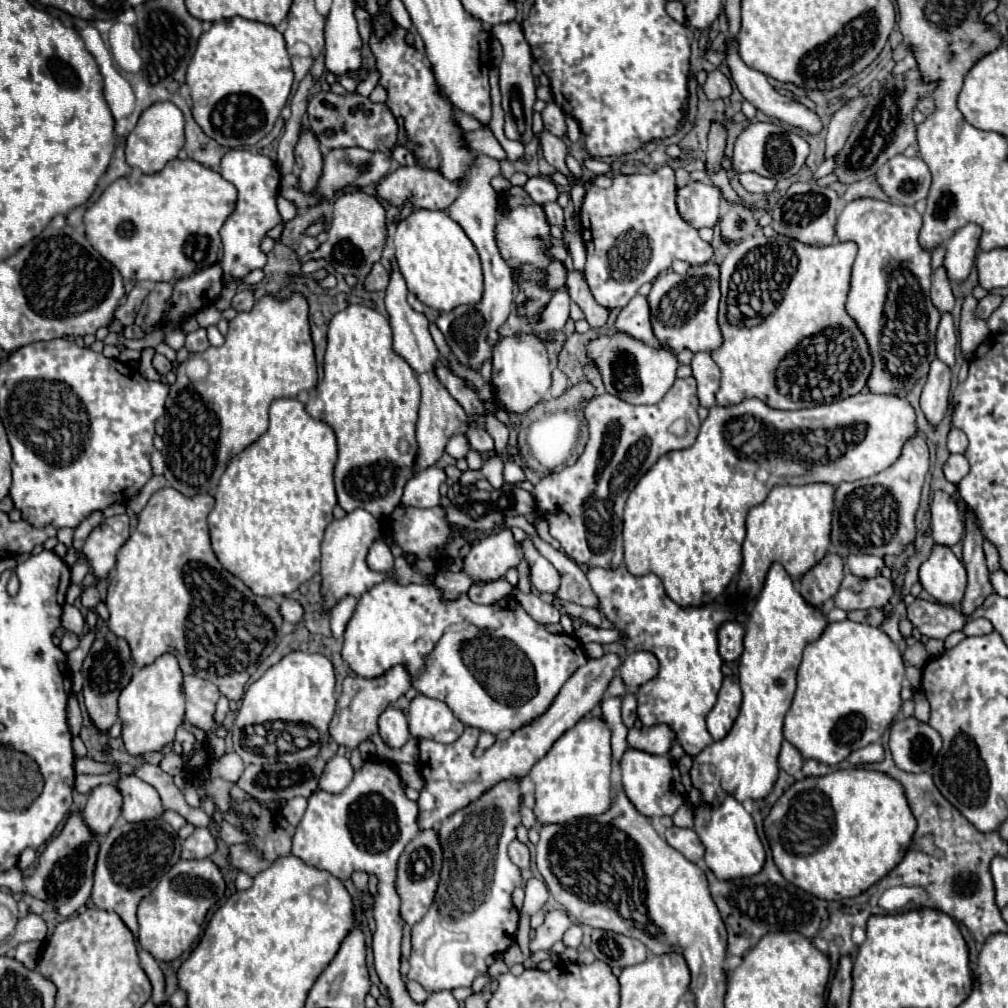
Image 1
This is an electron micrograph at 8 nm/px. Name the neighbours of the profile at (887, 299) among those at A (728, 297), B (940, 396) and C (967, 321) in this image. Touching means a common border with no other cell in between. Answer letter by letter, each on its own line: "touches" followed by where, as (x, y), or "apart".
A: touches (848, 313)
B: touches (929, 366)
C: apart

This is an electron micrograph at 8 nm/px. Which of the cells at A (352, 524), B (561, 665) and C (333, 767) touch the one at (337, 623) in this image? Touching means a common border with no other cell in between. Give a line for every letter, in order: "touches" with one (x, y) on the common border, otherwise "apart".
A: touches (342, 598)
B: touches (349, 619)
C: apart

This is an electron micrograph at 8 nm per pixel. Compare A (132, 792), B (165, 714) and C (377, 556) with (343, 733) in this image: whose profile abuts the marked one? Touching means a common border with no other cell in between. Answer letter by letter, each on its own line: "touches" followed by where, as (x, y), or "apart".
A: apart
B: apart
C: apart

